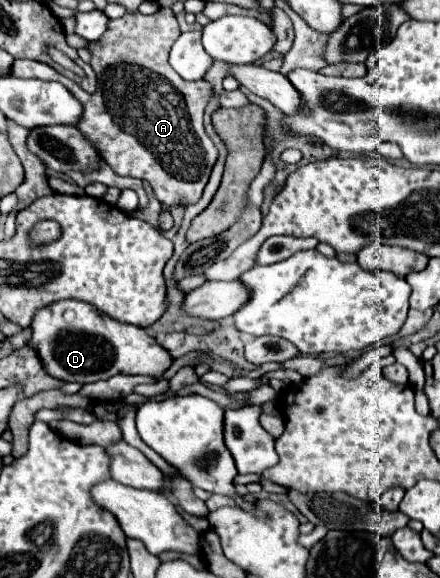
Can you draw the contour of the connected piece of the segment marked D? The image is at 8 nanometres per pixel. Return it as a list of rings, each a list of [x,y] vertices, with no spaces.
[[[59,300],[47,308],[39,308],[31,320],[31,344],[49,376],[63,382],[87,384],[109,380],[115,374],[145,374],[157,378],[173,362],[169,352],[143,328],[111,320],[81,300]]]

